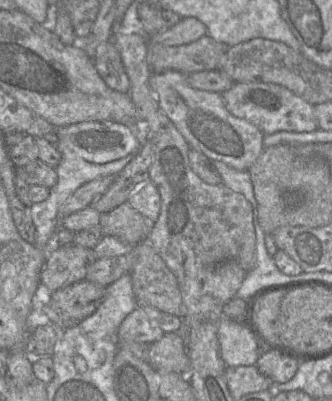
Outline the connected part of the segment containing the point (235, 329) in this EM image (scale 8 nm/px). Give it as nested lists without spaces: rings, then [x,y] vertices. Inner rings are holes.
[[[218,320],[220,355],[228,367],[256,365],[260,346],[252,333],[240,321]]]

